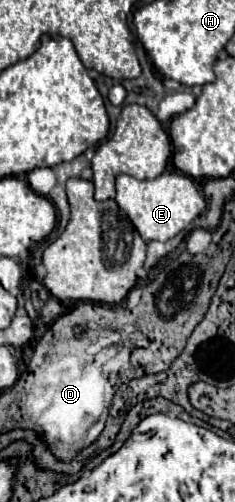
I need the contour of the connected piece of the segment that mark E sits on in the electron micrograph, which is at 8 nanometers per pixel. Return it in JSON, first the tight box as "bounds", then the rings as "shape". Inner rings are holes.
{"bounds":[115,171,205,241],"shape":[[[164,171],[151,181],[139,181],[131,175],[119,175],[115,201],[127,213],[145,241],[171,239],[205,211],[205,198],[194,180],[187,175],[169,171]]]}

